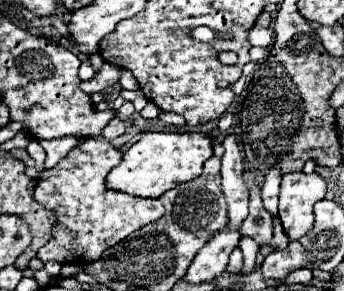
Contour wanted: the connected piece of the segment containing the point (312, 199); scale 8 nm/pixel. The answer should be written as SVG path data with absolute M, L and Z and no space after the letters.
M285 173L281 179L279 219L287 237L299 239L313 227L313 205L325 197L327 183L319 173Z

